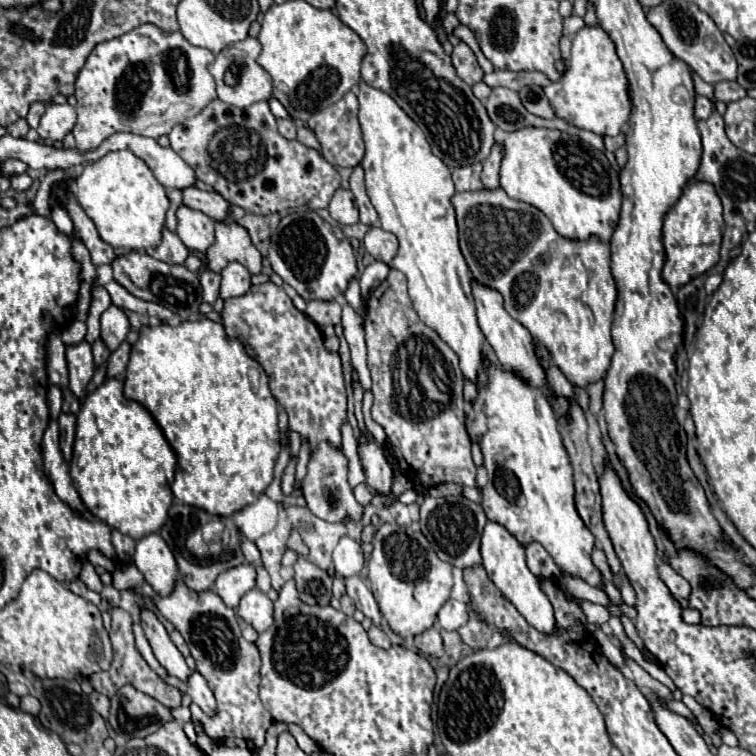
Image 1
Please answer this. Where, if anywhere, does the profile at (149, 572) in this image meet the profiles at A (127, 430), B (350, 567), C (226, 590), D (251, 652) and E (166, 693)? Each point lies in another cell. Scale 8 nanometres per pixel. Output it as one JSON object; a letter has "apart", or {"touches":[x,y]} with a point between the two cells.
{"A":{"touches":[146,534]},"B":"apart","C":"apart","D":{"touches":[150,583]},"E":"apart"}

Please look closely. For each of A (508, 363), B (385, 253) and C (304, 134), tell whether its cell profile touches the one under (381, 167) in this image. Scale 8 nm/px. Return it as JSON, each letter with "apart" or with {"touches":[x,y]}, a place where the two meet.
{"A":{"touches":[475,313]},"B":{"touches":[394,235]},"C":"apart"}

